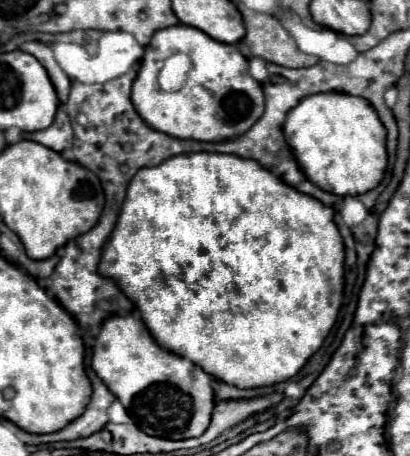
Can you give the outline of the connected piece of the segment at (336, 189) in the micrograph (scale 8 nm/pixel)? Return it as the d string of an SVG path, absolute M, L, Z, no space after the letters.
M316 93L290 109L284 137L304 175L320 189L334 195L362 195L374 189L386 171L386 127L364 97L348 93Z

